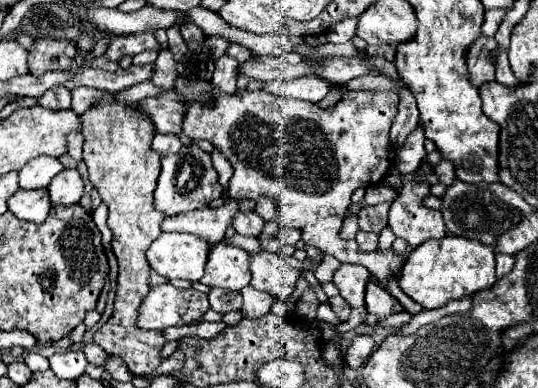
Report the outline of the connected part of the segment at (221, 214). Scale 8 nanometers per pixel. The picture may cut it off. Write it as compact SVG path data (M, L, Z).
M231 198L221 208L205 206L201 210L169 216L163 220L163 232L189 232L217 244L219 240L223 240L227 226L231 226L237 214L239 202Z

